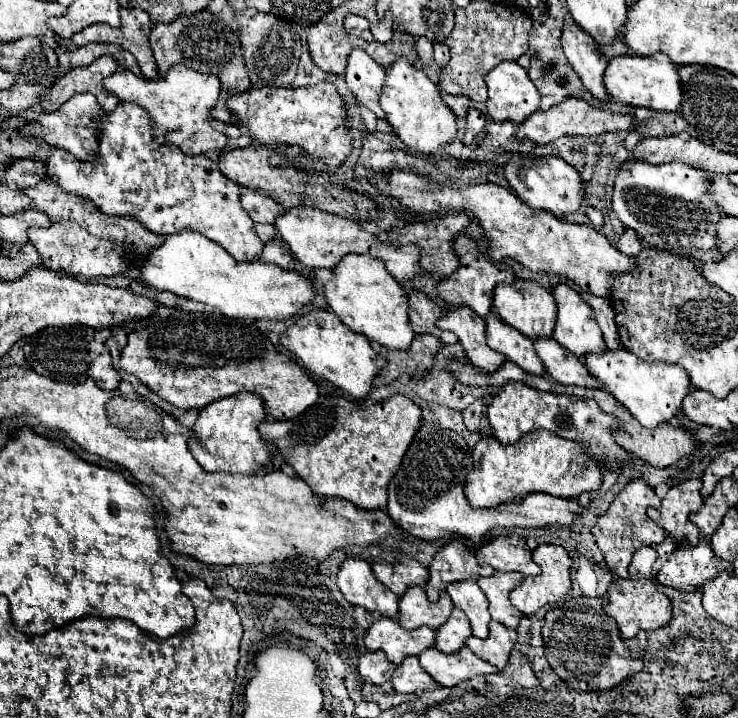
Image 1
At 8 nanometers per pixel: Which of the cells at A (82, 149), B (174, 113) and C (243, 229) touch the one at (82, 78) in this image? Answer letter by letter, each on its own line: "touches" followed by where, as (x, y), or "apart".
A: touches (72, 96)
B: touches (109, 90)
C: touches (112, 110)

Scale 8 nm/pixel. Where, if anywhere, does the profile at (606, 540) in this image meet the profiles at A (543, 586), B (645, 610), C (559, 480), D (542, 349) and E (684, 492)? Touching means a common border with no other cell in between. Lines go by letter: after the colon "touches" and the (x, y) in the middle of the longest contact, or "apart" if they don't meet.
A: apart
B: touches (632, 558)
C: apart
D: apart
E: touches (663, 528)

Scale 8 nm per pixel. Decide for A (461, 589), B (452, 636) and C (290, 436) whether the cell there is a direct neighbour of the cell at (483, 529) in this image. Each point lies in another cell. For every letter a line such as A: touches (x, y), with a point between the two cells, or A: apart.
A: apart
B: apart
C: touches (401, 463)

